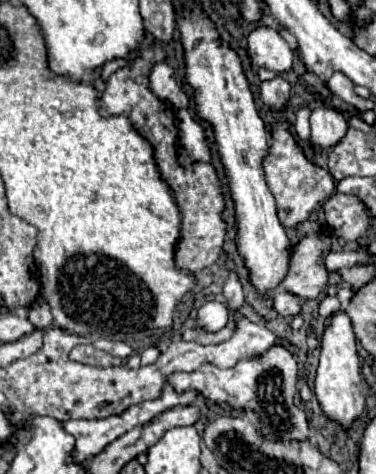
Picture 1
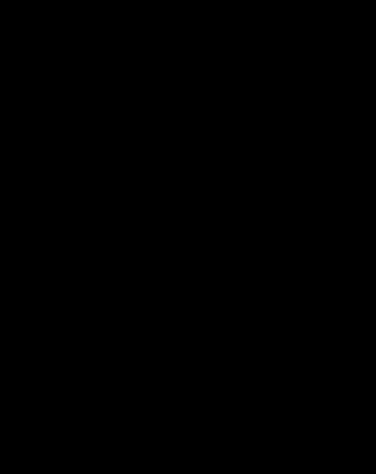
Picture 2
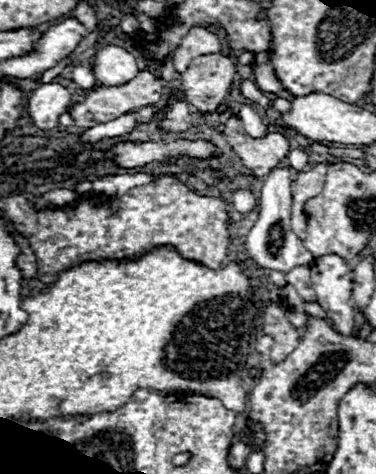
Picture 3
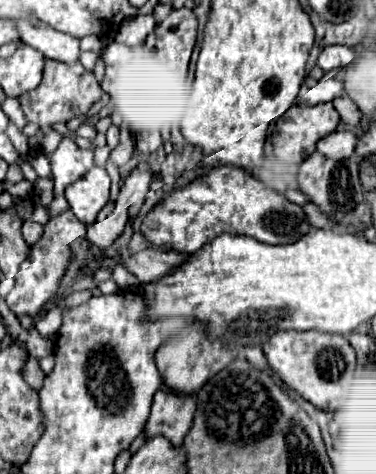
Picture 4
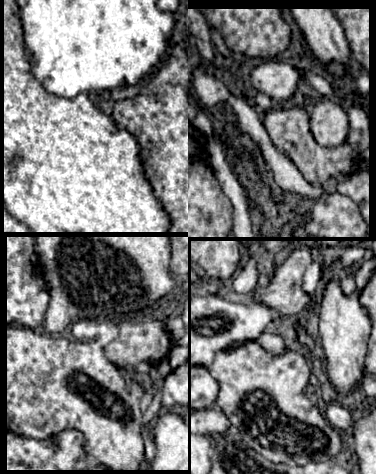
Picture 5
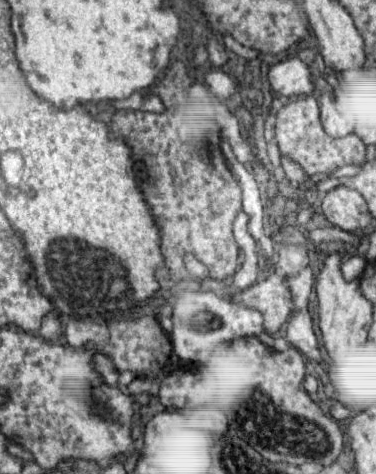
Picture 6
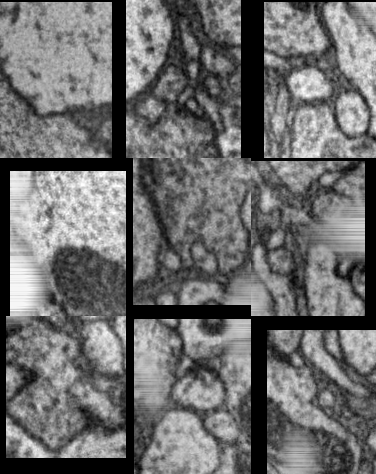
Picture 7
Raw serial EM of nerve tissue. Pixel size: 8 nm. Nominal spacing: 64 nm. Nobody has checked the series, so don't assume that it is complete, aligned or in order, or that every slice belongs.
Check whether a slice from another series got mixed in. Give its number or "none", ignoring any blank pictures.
4

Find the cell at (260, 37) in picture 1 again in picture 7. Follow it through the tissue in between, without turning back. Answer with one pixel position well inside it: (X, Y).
(309, 83)

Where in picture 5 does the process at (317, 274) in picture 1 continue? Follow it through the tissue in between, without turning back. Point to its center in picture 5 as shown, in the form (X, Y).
(285, 292)

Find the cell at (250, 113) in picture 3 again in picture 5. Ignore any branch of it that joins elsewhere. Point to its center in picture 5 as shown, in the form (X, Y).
(314, 273)

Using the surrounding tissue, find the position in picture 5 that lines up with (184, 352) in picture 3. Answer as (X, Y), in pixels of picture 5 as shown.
(83, 259)

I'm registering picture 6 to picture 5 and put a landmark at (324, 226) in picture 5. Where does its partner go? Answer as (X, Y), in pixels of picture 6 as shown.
(331, 218)

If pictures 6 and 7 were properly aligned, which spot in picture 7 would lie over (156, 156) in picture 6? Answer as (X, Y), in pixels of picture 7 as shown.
(146, 155)

